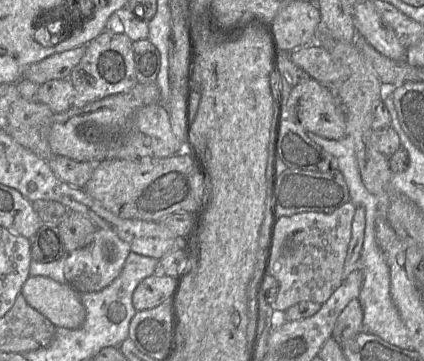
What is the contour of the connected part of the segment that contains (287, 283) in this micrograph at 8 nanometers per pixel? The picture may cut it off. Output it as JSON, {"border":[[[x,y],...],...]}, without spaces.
{"border":[[[348,202],[331,214],[307,212],[279,217],[274,231],[268,274],[279,283],[274,310],[284,314],[291,306],[311,301],[324,304],[344,280],[344,264],[356,206]]]}

